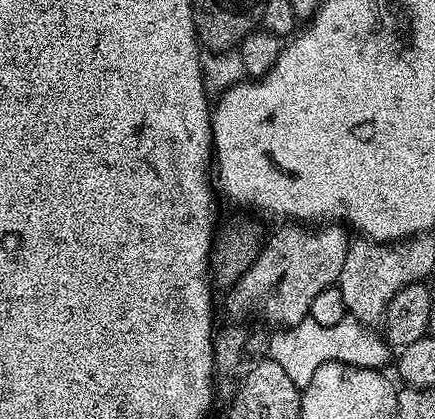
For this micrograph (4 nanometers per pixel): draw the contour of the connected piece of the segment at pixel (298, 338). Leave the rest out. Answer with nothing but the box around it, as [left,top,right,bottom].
[269,317,392,389]

